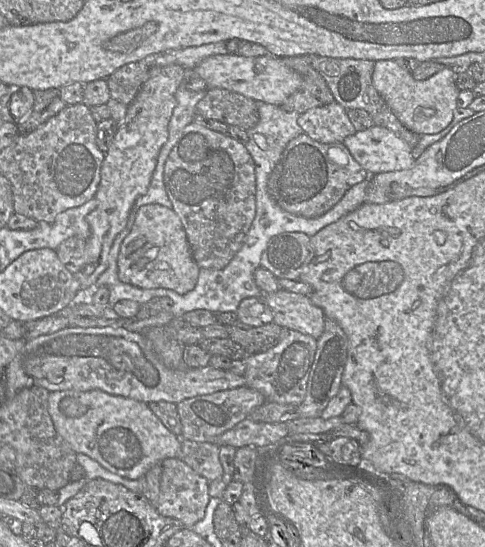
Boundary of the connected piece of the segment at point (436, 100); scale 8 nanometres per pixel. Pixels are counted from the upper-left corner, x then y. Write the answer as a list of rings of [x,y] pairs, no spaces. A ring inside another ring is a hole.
[[[394,60],[375,61],[373,86],[382,96],[390,110],[409,131],[418,136],[436,134],[446,128],[457,109],[457,69],[445,67],[426,80],[415,80],[412,74],[401,68]]]

